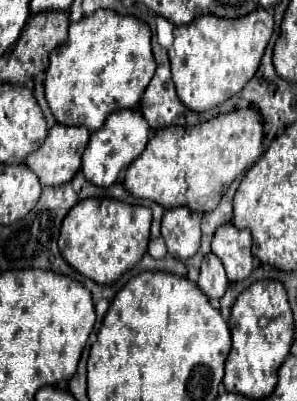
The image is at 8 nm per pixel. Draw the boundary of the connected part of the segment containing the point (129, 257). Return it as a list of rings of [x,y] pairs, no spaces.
[[[88,197],[78,201],[64,217],[58,247],[62,257],[76,271],[100,285],[108,285],[142,259],[150,239],[150,223],[152,213],[148,207],[130,205],[108,197]]]

